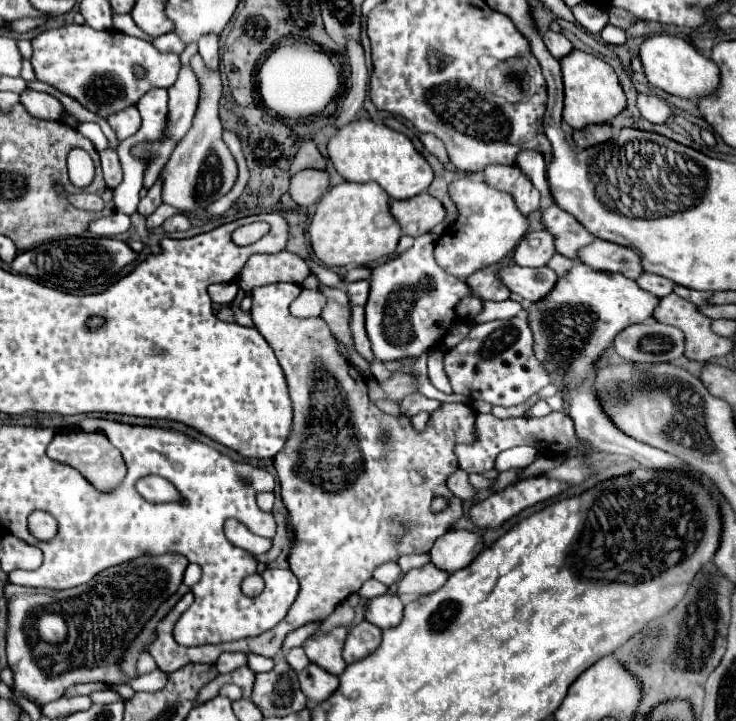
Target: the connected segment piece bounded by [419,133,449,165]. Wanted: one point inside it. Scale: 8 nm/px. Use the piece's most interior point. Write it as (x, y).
(433, 144)

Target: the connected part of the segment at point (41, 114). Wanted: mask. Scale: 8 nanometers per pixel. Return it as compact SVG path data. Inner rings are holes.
M27 89L21 95L21 103L27 109L29 115L33 115L35 119L45 119L45 121L61 121L63 119L63 105L57 97L49 95L49 93L41 93L41 91L31 91Z

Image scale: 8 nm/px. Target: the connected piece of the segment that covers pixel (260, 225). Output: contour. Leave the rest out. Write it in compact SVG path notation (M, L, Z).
M254 222L238 227L232 233L232 240L239 246L250 245L262 238L269 230L266 222Z

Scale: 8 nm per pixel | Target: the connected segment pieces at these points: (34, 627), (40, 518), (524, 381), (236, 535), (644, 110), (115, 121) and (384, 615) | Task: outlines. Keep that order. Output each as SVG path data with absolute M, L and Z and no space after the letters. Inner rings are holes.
M179 553L143 555L131 563L111 567L103 571L103 575L95 575L91 583L67 591L7 585L7 659L15 677L15 695L33 697L41 705L47 705L77 683L109 685L127 681L135 692L163 689L167 685L167 673L153 671L135 679L125 679L119 661L125 651L123 647L141 631L157 607L179 589L187 565L187 557Z
M33 511L29 515L29 531L41 539L41 541L47 541L55 535L55 529L57 529L57 523L53 517L47 517L47 513L43 511Z
M525 311L511 319L475 323L469 335L455 349L447 351L445 373L455 393L501 407L521 405L551 383L547 369L535 359L533 335Z
M235 519L225 521L225 535L237 547L241 547L241 549L245 549L245 551L249 551L253 555L261 555L261 553L267 553L271 549L271 539L253 535L243 523L239 523Z
M647 93L637 95L637 107L639 107L643 119L647 119L651 123L665 123L671 113L669 105L663 99L659 99L655 95L647 95Z
M127 107L125 111L111 115L107 121L113 127L119 141L135 135L135 131L139 131L139 127L141 127L141 117L139 117L137 107Z
M391 593L373 597L365 605L365 619L381 629L395 627L403 619L403 603L397 595Z

